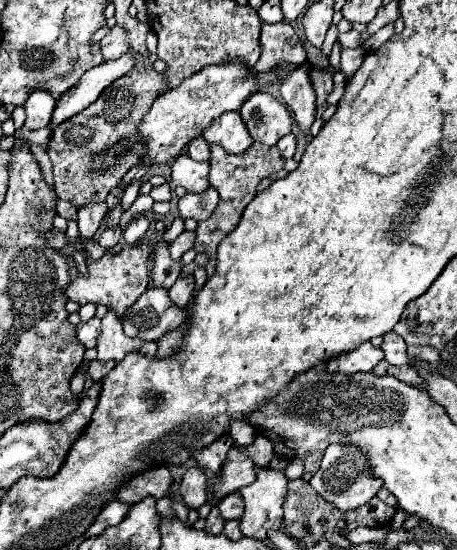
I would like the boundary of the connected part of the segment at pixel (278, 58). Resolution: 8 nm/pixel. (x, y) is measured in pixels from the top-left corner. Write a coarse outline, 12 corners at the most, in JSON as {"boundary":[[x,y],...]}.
{"boundary":[[285,20],[263,22],[255,74],[307,60]]}

